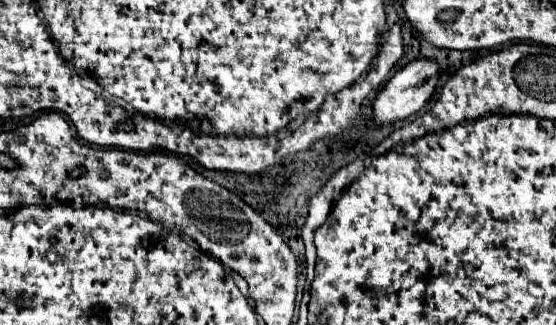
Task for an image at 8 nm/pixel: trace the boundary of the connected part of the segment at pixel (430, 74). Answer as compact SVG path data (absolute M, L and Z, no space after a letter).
M425 57L413 59L401 71L397 71L373 103L373 117L375 117L377 125L401 121L401 119L407 119L409 115L417 113L431 99L431 95L433 95L437 83L439 83L439 77L441 77L439 63L435 59L425 59Z

